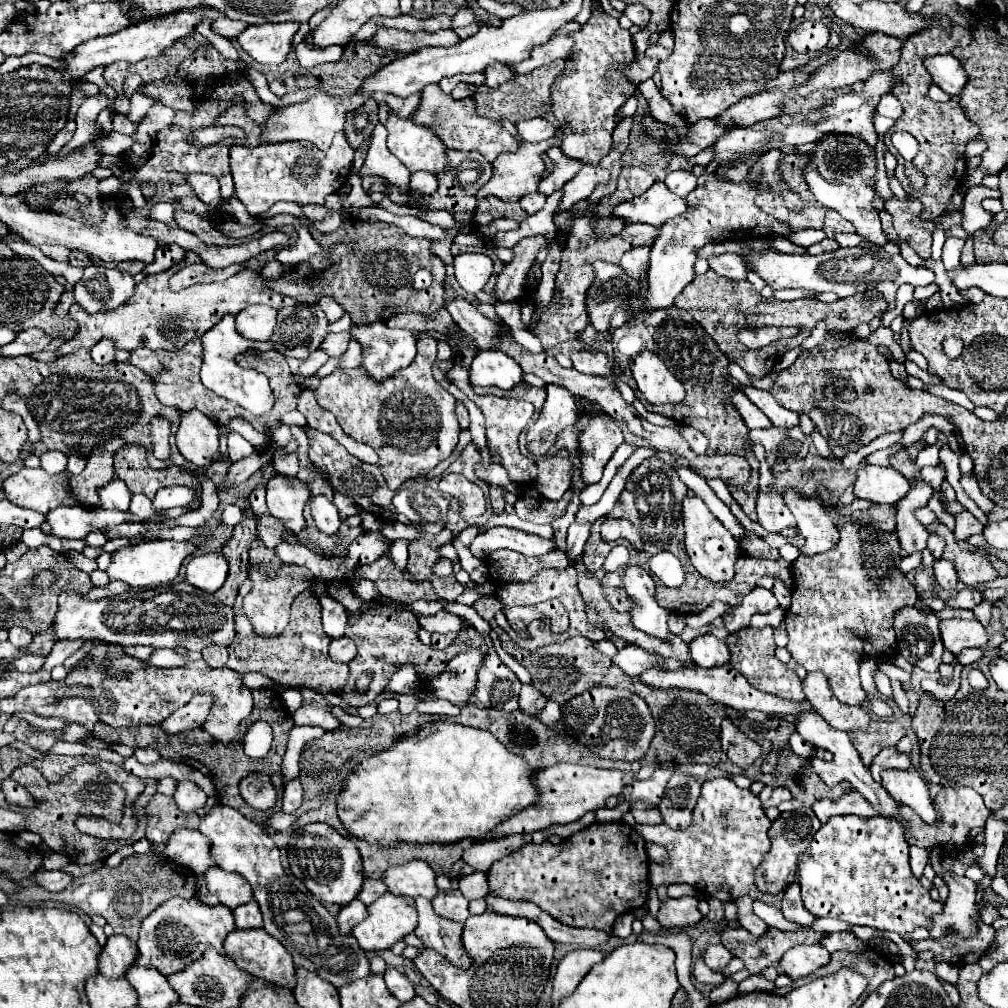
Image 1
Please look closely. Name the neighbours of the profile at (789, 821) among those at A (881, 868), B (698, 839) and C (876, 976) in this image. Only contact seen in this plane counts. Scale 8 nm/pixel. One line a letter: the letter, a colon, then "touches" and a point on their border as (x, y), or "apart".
A: touches (805, 851)
B: touches (762, 860)
C: apart

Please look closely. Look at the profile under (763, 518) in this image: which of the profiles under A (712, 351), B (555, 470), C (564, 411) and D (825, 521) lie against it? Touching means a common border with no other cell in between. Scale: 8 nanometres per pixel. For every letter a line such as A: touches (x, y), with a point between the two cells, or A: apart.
A: touches (758, 482)
B: apart
C: apart
D: touches (790, 511)

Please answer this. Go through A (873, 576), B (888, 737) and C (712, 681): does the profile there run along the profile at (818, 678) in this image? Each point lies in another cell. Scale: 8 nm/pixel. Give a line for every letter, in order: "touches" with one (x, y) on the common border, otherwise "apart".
A: touches (832, 690)
B: touches (860, 730)
C: touches (811, 705)

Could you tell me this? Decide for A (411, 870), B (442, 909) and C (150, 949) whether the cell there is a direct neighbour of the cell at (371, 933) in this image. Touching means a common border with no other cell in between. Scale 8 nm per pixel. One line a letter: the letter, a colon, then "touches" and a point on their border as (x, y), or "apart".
A: touches (401, 895)
B: apart
C: apart

